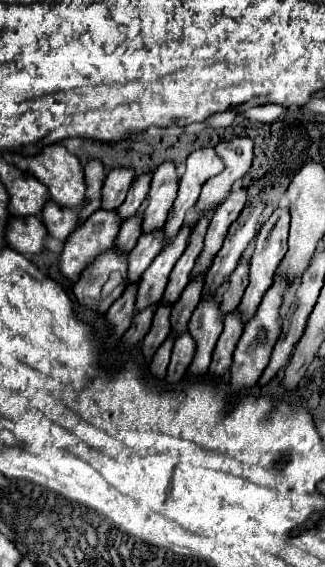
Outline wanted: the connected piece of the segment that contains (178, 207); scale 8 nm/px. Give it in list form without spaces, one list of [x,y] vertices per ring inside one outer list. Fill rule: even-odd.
[[[211,147],[193,151],[187,157],[187,169],[185,169],[185,175],[183,175],[183,179],[179,183],[177,199],[175,199],[173,209],[171,209],[171,213],[169,213],[169,217],[167,217],[165,225],[163,225],[165,243],[169,243],[177,235],[177,231],[183,227],[185,215],[197,203],[203,183],[209,177],[213,177],[213,175],[217,175],[221,171],[223,171],[223,161],[217,157],[215,149],[211,149]]]

